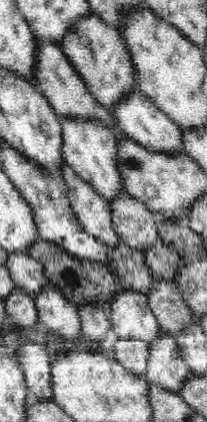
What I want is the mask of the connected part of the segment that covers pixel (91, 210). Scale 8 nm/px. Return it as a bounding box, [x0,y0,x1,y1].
[62,161,121,248]

